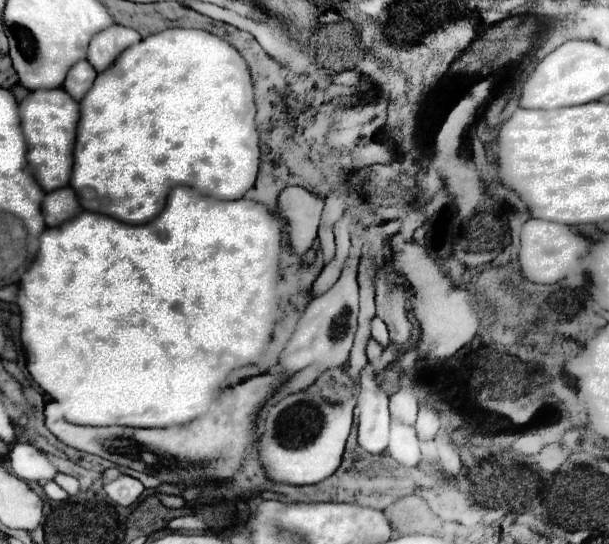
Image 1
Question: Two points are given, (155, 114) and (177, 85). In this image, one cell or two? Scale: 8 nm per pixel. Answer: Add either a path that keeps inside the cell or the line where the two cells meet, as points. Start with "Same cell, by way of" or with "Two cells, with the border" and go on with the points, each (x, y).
Same cell, by way of (162, 109)

